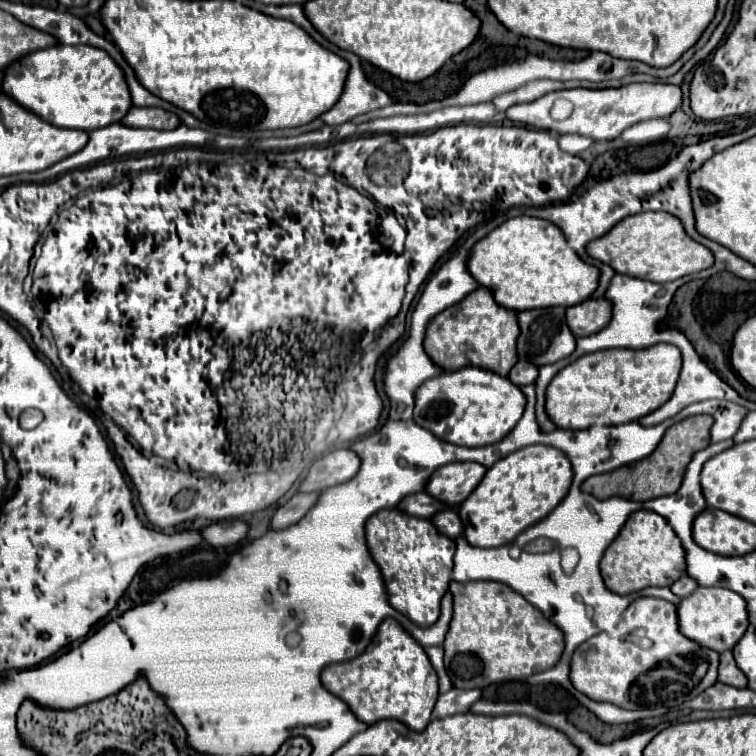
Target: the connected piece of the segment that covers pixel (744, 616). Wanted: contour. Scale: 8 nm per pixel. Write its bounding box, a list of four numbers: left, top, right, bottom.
[677,587,749,653]

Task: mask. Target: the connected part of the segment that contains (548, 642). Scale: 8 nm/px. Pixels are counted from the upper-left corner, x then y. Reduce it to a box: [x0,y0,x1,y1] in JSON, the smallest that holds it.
[443,581,565,689]

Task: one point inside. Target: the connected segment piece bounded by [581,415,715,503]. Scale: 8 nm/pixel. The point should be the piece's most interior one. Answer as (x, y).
(661, 473)

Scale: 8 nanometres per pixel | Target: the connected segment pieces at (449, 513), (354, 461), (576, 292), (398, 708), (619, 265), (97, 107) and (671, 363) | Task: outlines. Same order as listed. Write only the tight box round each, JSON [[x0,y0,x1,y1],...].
[[433,509,463,539],[299,449,361,491],[469,215,601,311],[321,619,439,729],[587,211,713,283],[1,45,133,133],[547,343,681,429]]

